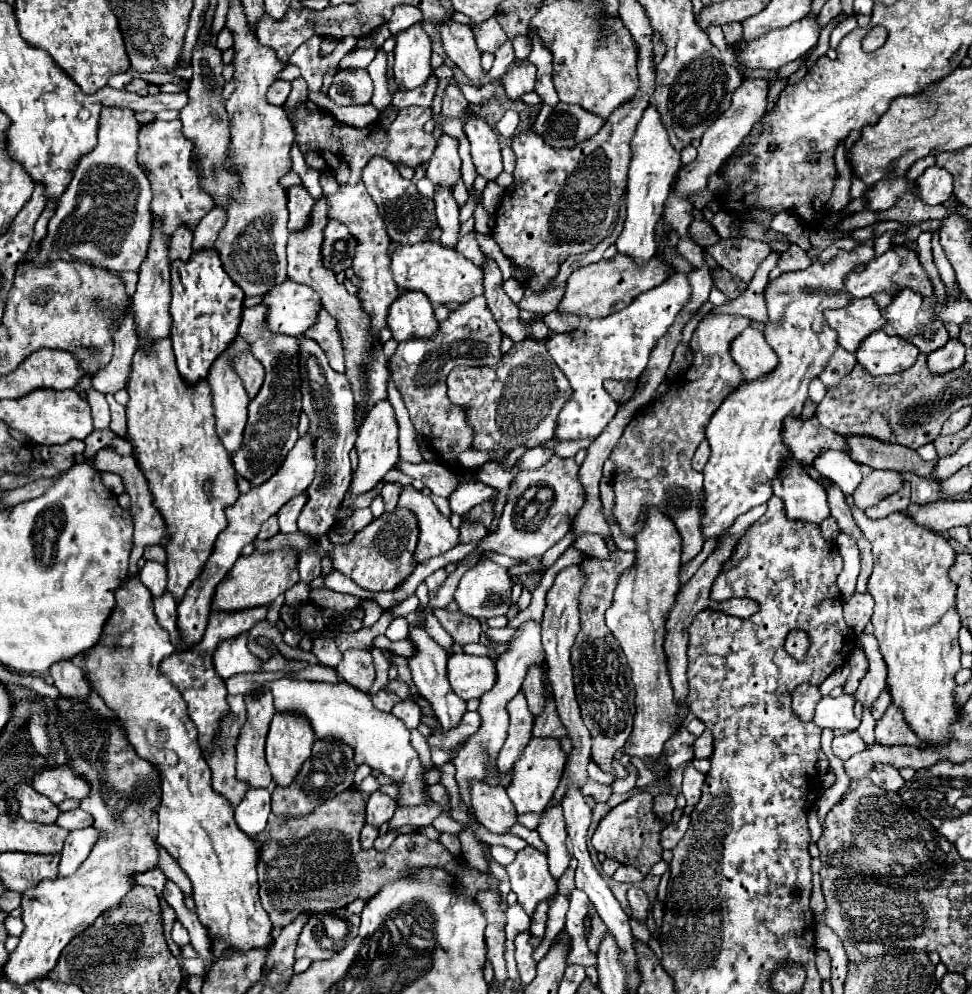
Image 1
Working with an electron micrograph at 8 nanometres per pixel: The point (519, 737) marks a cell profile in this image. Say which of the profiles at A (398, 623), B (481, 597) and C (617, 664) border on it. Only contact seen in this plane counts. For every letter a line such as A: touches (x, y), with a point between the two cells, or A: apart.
A: apart
B: apart
C: apart

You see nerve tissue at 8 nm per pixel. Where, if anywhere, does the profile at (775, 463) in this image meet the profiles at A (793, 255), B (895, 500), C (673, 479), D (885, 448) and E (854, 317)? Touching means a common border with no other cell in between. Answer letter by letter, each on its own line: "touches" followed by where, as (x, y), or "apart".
A: touches (798, 269)
B: apart
C: touches (703, 506)
D: apart
E: touches (828, 322)

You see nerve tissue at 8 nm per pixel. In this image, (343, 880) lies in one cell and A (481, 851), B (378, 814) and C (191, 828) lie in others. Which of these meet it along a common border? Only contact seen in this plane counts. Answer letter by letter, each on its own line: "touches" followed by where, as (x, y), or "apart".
A: touches (474, 868)
B: touches (365, 812)
C: touches (258, 886)

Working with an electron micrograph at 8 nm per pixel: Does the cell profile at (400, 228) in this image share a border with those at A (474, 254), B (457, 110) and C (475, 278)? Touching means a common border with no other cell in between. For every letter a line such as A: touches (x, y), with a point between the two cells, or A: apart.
A: apart
B: apart
C: touches (413, 243)

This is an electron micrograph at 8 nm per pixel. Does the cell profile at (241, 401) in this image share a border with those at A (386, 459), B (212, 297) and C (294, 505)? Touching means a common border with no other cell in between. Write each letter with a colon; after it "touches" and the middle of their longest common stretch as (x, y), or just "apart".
A: apart
B: touches (212, 363)
C: apart

